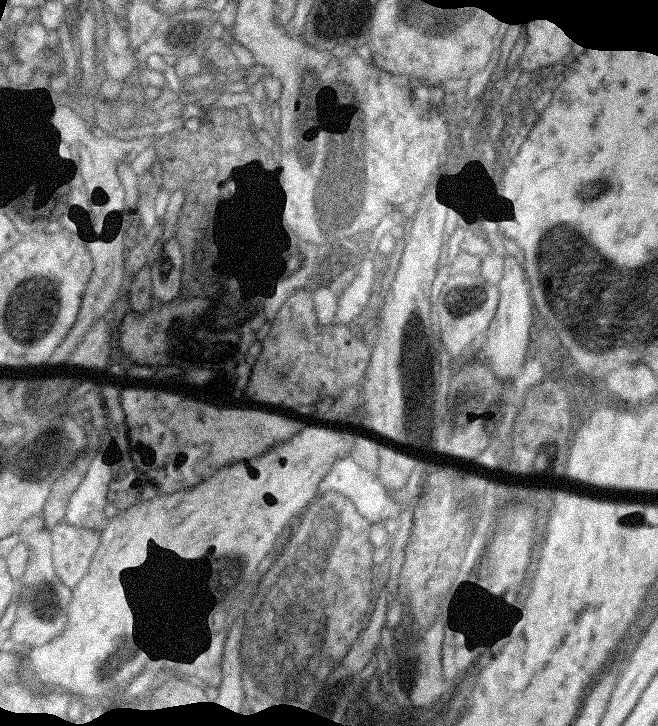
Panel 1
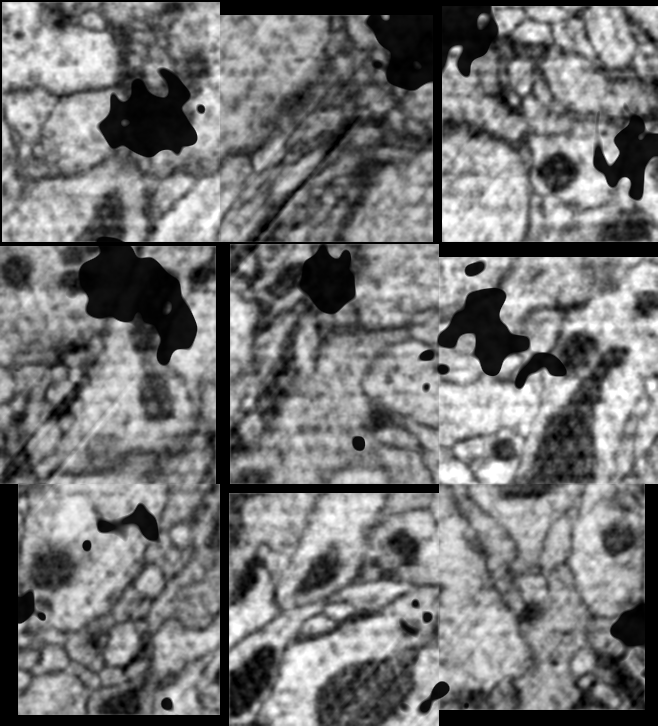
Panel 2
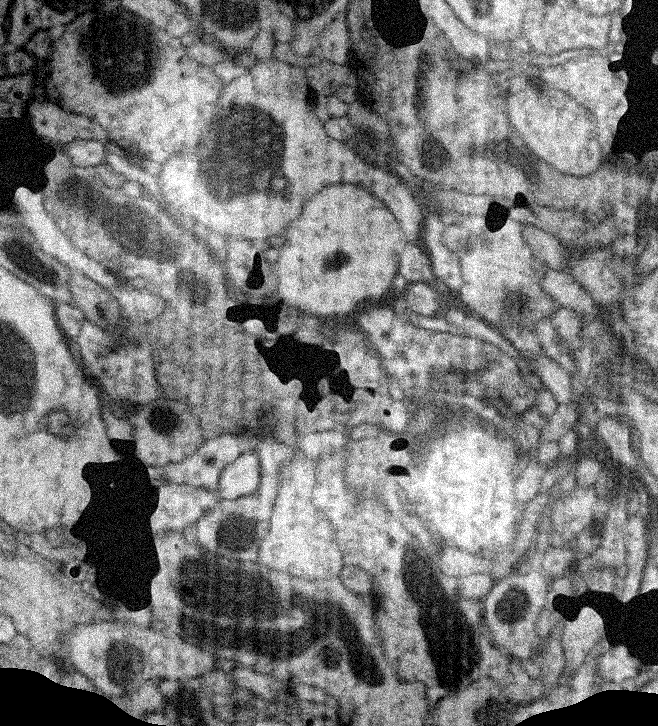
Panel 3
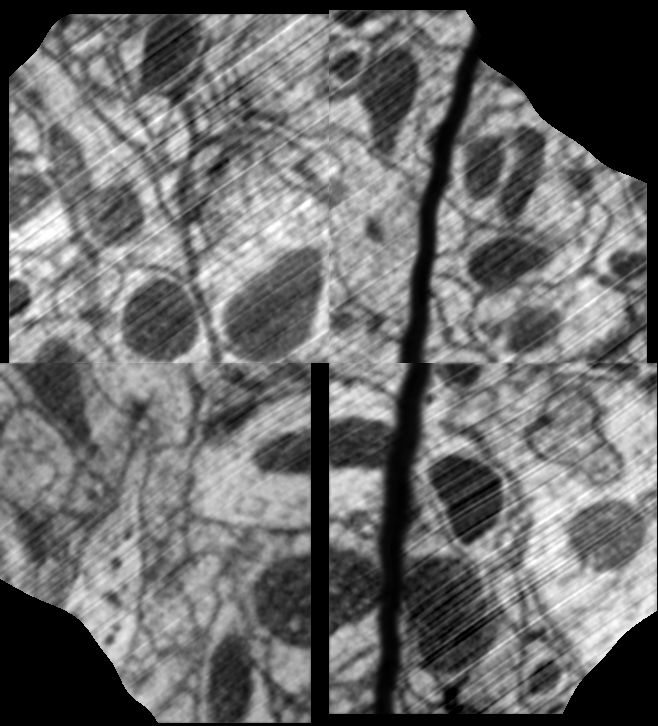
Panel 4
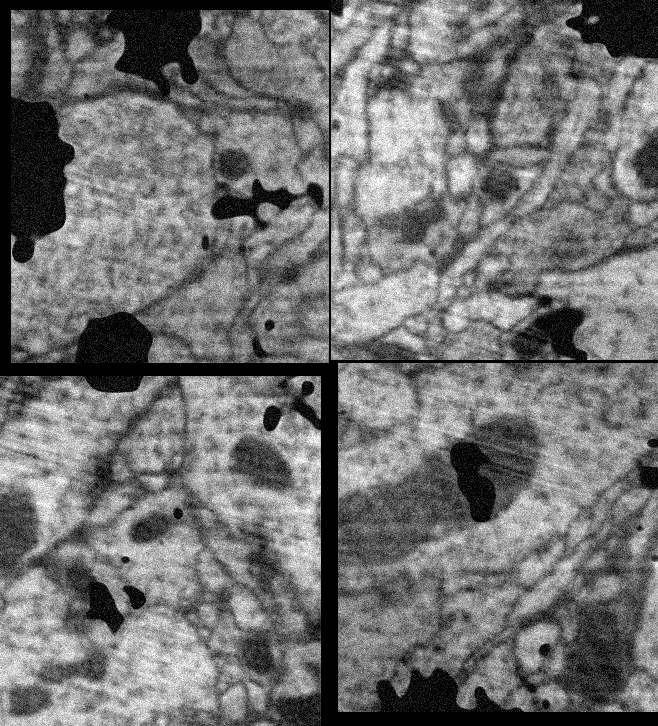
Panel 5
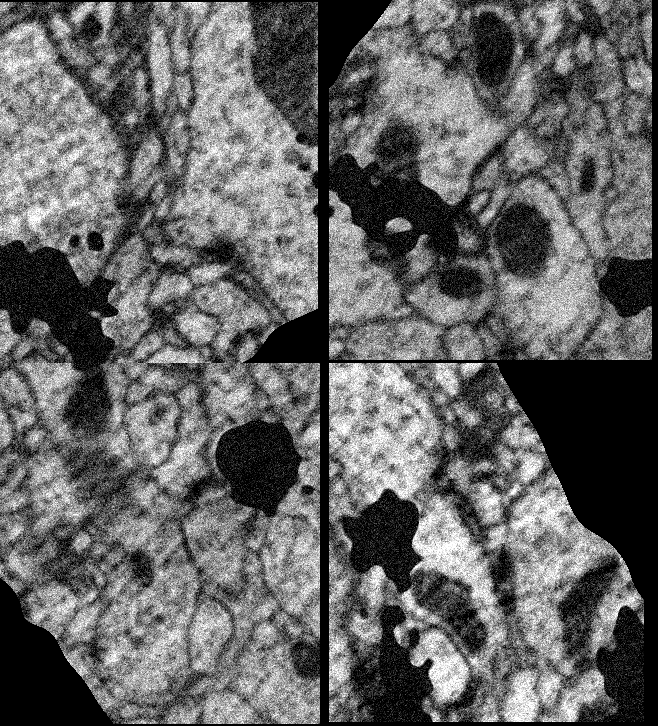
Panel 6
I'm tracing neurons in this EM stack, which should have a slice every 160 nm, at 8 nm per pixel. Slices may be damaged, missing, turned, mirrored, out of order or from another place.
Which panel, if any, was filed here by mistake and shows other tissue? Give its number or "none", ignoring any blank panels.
1

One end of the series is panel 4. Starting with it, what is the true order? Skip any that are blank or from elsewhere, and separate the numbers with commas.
4, 3, 2, 6, 5

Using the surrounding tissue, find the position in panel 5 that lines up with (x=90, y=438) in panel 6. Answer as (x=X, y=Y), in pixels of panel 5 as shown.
(x=207, y=488)

